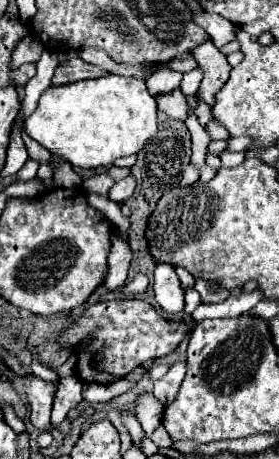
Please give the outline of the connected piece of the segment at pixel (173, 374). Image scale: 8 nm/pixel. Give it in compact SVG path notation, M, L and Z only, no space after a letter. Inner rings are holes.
M175 363L175 365L167 371L167 375L163 375L159 381L155 381L153 395L163 403L165 409L175 401L183 377L185 377L185 363Z

